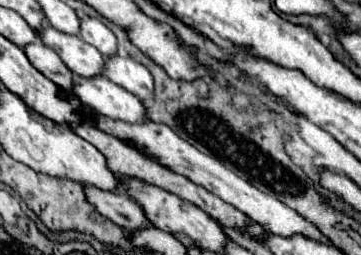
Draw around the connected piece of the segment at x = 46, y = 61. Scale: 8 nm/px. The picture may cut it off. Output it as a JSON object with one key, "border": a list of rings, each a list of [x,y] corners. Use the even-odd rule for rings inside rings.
{"border":[[[35,40],[33,44],[25,46],[25,54],[43,76],[51,78],[51,82],[55,82],[57,86],[61,86],[65,90],[73,88],[75,74],[65,66],[65,62],[59,58],[59,54],[55,50],[51,50],[49,46],[45,46],[41,40]]]}

